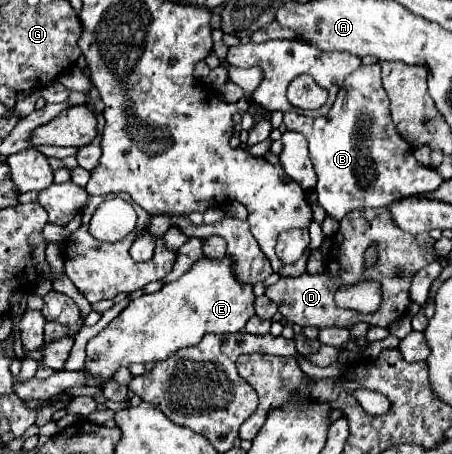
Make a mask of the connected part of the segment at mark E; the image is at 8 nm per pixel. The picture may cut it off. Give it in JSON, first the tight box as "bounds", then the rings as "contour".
{"bounds":[80,259,254,387],"contour":[[[200,259],[180,279],[162,287],[154,295],[134,299],[110,325],[92,337],[86,345],[86,363],[80,371],[88,373],[88,387],[100,387],[112,379],[118,367],[132,363],[164,361],[178,349],[198,345],[206,333],[236,333],[254,315],[252,285],[240,285],[232,273],[230,261]]]}

